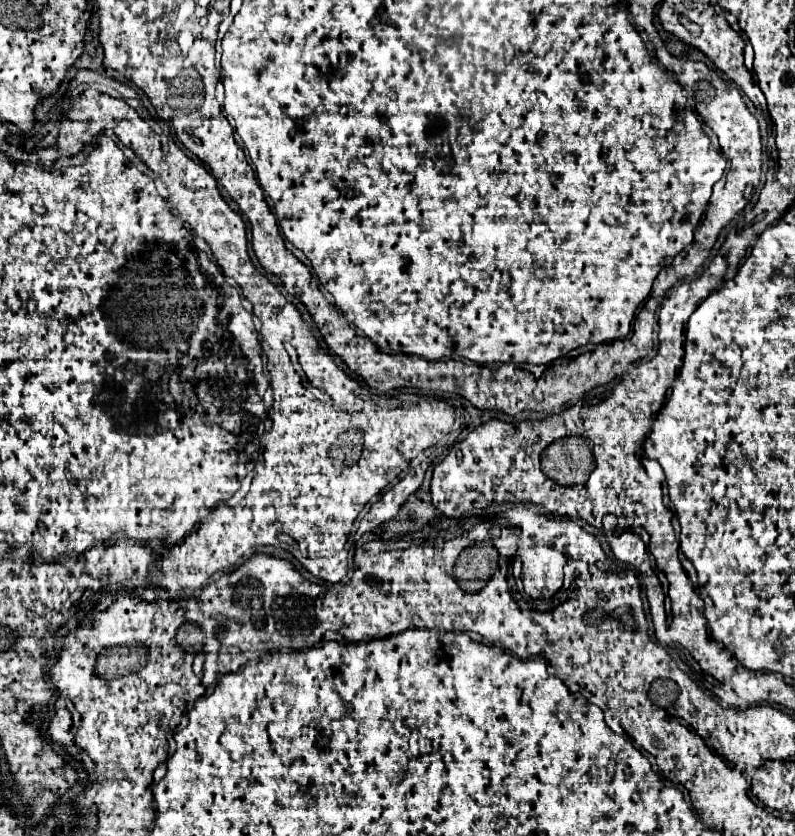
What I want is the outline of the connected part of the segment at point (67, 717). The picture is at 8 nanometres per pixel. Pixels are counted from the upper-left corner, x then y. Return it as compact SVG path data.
M60 693L55 703L55 715L48 728L51 742L64 749L74 749L73 735L69 733L72 727L72 717L67 708L67 699L60 699Z

